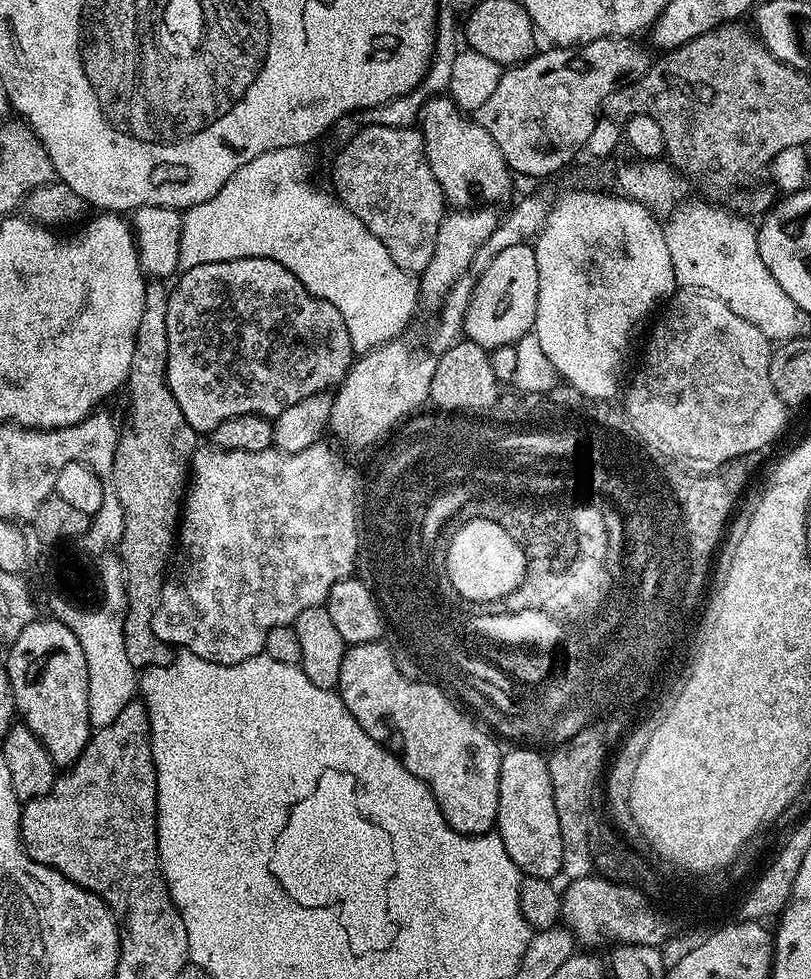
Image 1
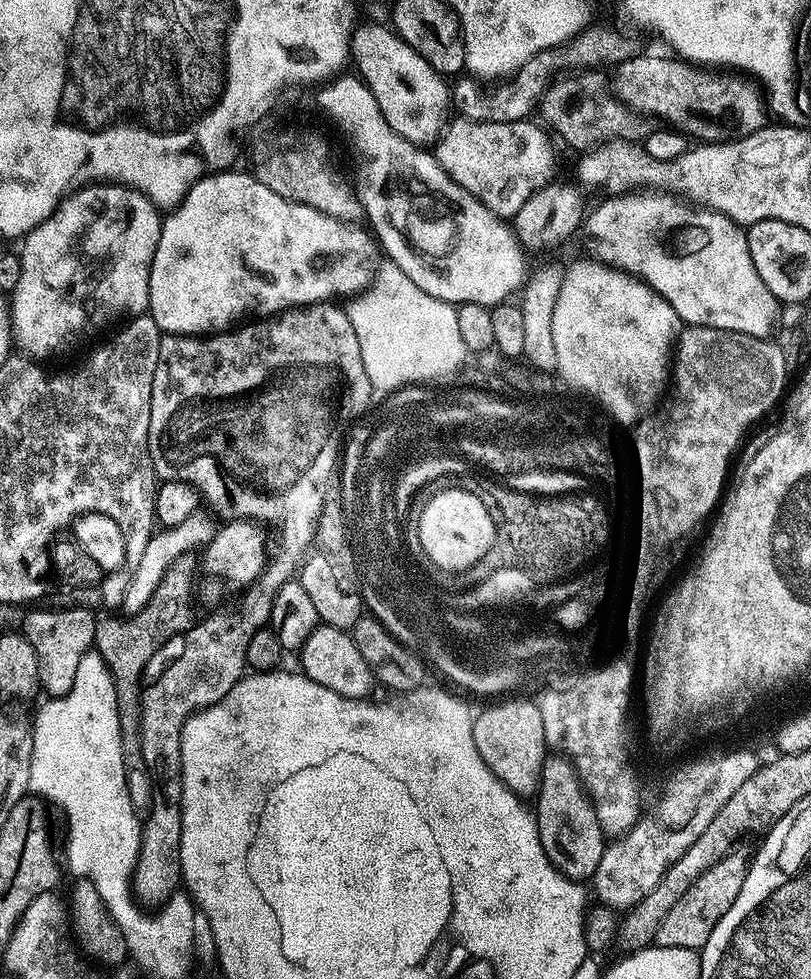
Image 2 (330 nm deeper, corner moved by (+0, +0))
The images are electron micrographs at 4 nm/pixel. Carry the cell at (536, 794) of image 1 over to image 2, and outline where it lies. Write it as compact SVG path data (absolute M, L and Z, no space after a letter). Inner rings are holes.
M504 698L493 708L485 712L475 713L470 724L470 734L474 738L476 752L482 754L482 762L485 768L489 768L494 776L500 779L509 792L516 793L517 797L528 798L540 787L540 771L544 765L546 755L546 741L544 738L544 727L542 726L542 714L540 704L532 700L514 700L518 698Z

